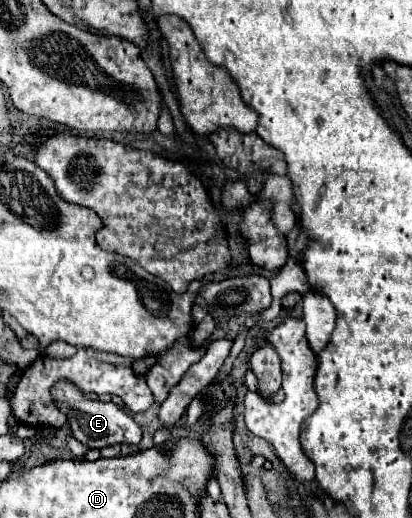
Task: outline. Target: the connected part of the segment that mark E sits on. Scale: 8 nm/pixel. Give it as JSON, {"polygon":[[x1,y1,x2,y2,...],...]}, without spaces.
{"polygon":[[60,381,50,391,54,395,54,401,58,403,58,409,68,415,68,423,72,425,74,437,88,445,90,449,102,449,108,445,138,445,142,441,142,429,140,425,128,415,124,409,116,407,114,403,100,403,90,401,84,393,80,393,72,383]]}

